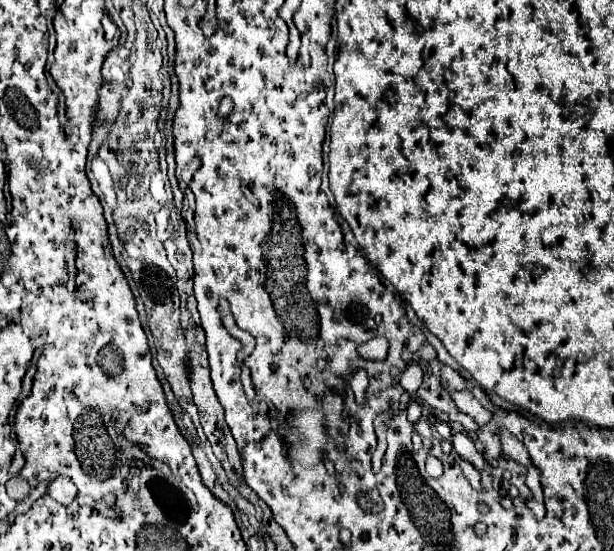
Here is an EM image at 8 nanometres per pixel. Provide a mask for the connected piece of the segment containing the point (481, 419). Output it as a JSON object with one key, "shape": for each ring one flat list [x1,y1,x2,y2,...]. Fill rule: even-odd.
{"shape":[[448,389,448,395,456,403,456,407,462,413,470,415,478,425,484,425,484,423,488,423,492,419,492,413,488,409,484,409,470,391,454,391,454,389]]}

